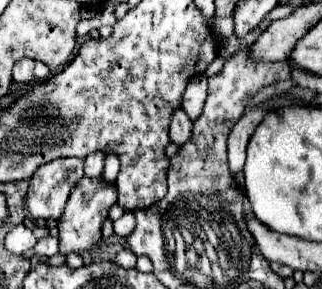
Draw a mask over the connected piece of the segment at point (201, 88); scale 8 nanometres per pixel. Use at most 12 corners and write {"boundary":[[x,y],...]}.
{"boundary":[[192,77],[182,107],[192,121],[202,113],[208,77]]}

